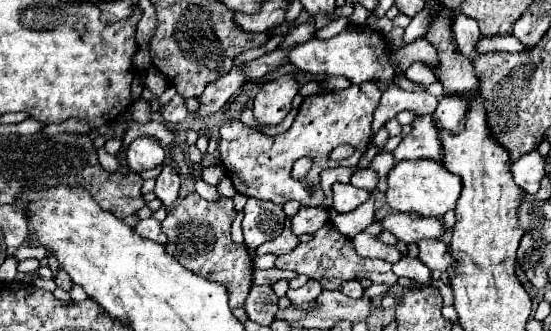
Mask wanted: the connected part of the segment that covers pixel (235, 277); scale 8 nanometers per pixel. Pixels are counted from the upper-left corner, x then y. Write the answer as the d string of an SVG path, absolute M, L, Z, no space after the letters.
M187 194L171 206L167 218L161 222L161 230L167 236L167 252L175 254L175 260L215 282L223 282L229 294L229 306L243 306L249 288L253 284L253 258L245 244L231 240L231 222L237 210L233 198L219 196L219 200L203 200L199 194Z

